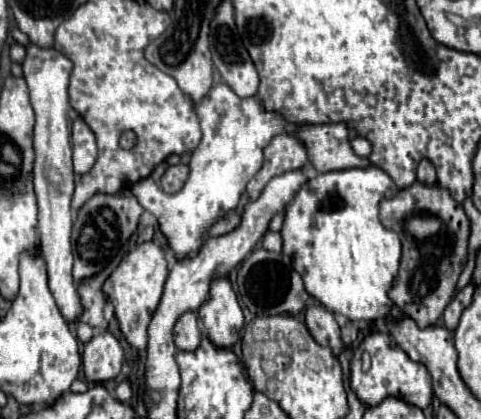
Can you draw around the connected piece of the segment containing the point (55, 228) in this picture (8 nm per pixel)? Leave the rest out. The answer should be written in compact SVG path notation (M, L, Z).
M27 46L27 58L23 62L23 74L31 92L31 104L35 110L35 168L33 182L39 204L39 240L49 272L49 288L65 320L77 322L81 316L81 302L77 286L71 276L73 256L71 256L71 196L75 188L73 166L71 166L71 142L69 142L69 76L73 62L57 52L37 46Z

